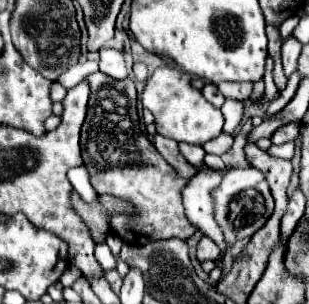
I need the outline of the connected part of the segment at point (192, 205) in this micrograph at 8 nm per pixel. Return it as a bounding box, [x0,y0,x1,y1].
[182,169,224,251]

